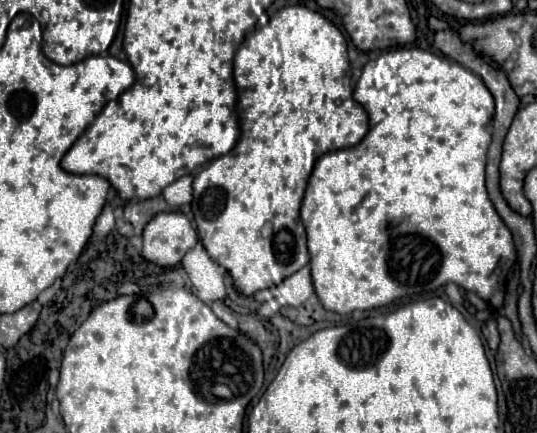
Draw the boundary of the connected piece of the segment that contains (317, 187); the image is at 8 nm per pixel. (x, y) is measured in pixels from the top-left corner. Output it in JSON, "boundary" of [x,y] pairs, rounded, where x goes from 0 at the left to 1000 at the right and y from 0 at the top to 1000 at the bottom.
{"boundary":[[[743,109],[709,122],[702,139],[687,139],[680,148],[676,171],[661,199],[657,226],[669,240],[676,240],[687,263],[683,314],[654,342],[624,346],[620,356],[601,356],[587,374],[587,388],[575,406],[575,425],[568,439],[568,457],[561,467],[561,508],[572,531],[572,573],[575,573],[575,591],[579,591],[579,605],[575,605],[579,642],[583,642],[587,679],[590,679],[594,697],[601,702],[601,711],[620,716],[628,725],[654,725],[657,716],[691,716],[691,711],[721,707],[732,693],[750,688],[750,684],[777,684],[784,674],[814,670],[836,651],[847,651],[851,661],[858,661],[866,670],[888,674],[888,684],[896,684],[903,697],[911,697],[918,711],[933,711],[937,684],[940,684],[944,628],[959,610],[963,587],[959,587],[959,564],[955,564],[952,536],[937,517],[929,494],[922,490],[922,480],[907,453],[907,439],[903,439],[903,370],[907,370],[907,342],[914,333],[914,309],[918,309],[922,236],[918,236],[914,212],[899,194],[899,185],[885,166],[862,157],[858,148],[821,134],[799,115]]]}

